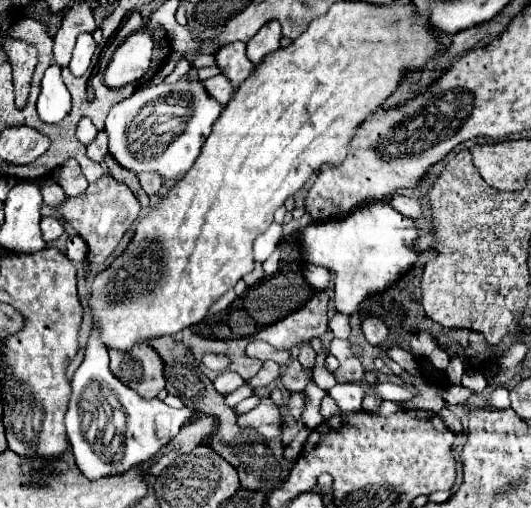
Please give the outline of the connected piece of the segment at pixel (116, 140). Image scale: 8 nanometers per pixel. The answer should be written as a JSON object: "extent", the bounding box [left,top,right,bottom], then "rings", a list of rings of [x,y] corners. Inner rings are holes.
{"extent":[106,79,222,179],"rings":[[[188,79],[188,113],[186,117],[172,113],[150,113],[138,119],[140,109],[130,107],[130,97],[122,103],[114,105],[106,119],[108,131],[108,151],[116,157],[116,161],[132,169],[134,173],[156,171],[162,179],[180,179],[192,165],[196,163],[200,149],[210,135],[210,129],[218,115],[222,113],[222,105],[206,91],[200,79]]]}

